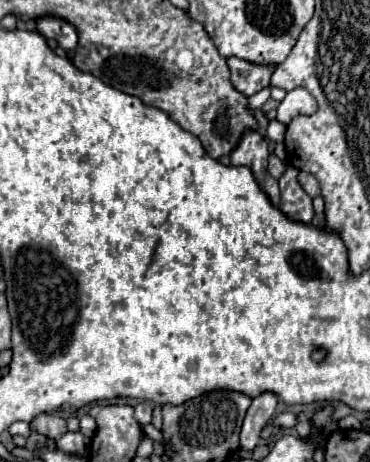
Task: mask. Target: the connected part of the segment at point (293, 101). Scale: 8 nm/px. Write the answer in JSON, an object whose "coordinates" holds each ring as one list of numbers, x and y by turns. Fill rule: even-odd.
{"coordinates":[[296,87,296,89,288,91,284,101,278,105,276,119,280,123,288,125,296,115,312,115,312,113,316,113,316,109,318,109,316,99,304,87]]}

